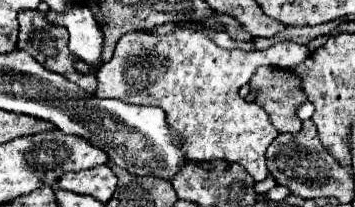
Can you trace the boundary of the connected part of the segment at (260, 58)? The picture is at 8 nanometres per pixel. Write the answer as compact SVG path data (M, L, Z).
M177 24L175 32L167 36L155 34L125 34L113 52L113 58L105 62L97 70L97 90L95 96L119 98L135 104L151 104L165 110L170 128L177 130L183 138L182 150L193 160L227 160L241 164L255 182L267 178L265 152L267 146L277 138L275 126L269 122L269 116L263 112L259 104L247 102L239 96L239 88L247 84L253 72L259 66L279 66L279 68L295 68L309 56L305 44L297 42L279 42L263 52L243 52L243 50L225 50L219 48L205 32L201 32L195 24Z

